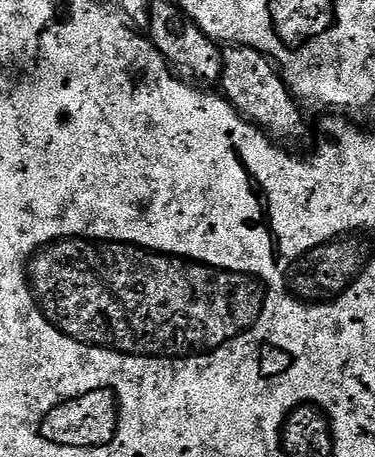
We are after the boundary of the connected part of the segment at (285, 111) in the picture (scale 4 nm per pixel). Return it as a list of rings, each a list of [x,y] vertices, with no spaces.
[[[226,46],[221,52],[223,69],[219,80],[220,90],[241,115],[257,124],[274,140],[301,139],[305,135],[305,119],[298,102],[277,66],[269,56],[250,47]]]

